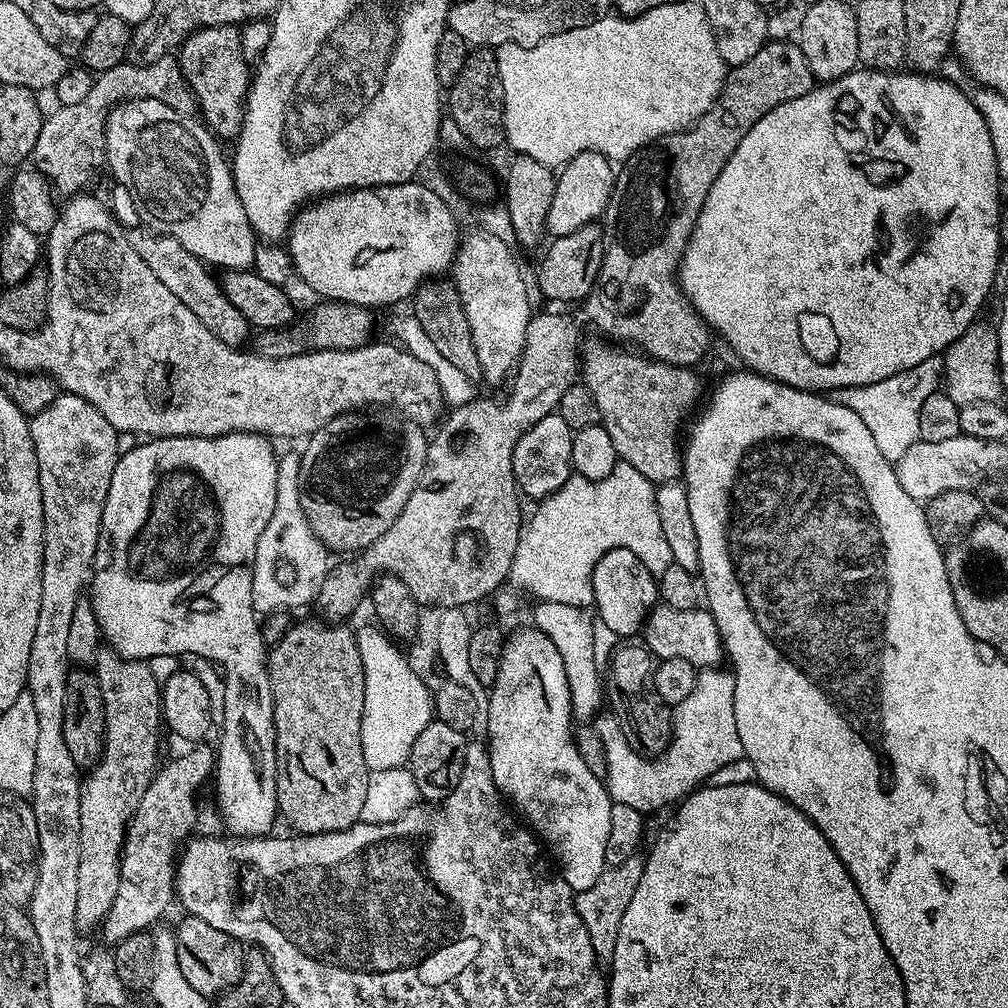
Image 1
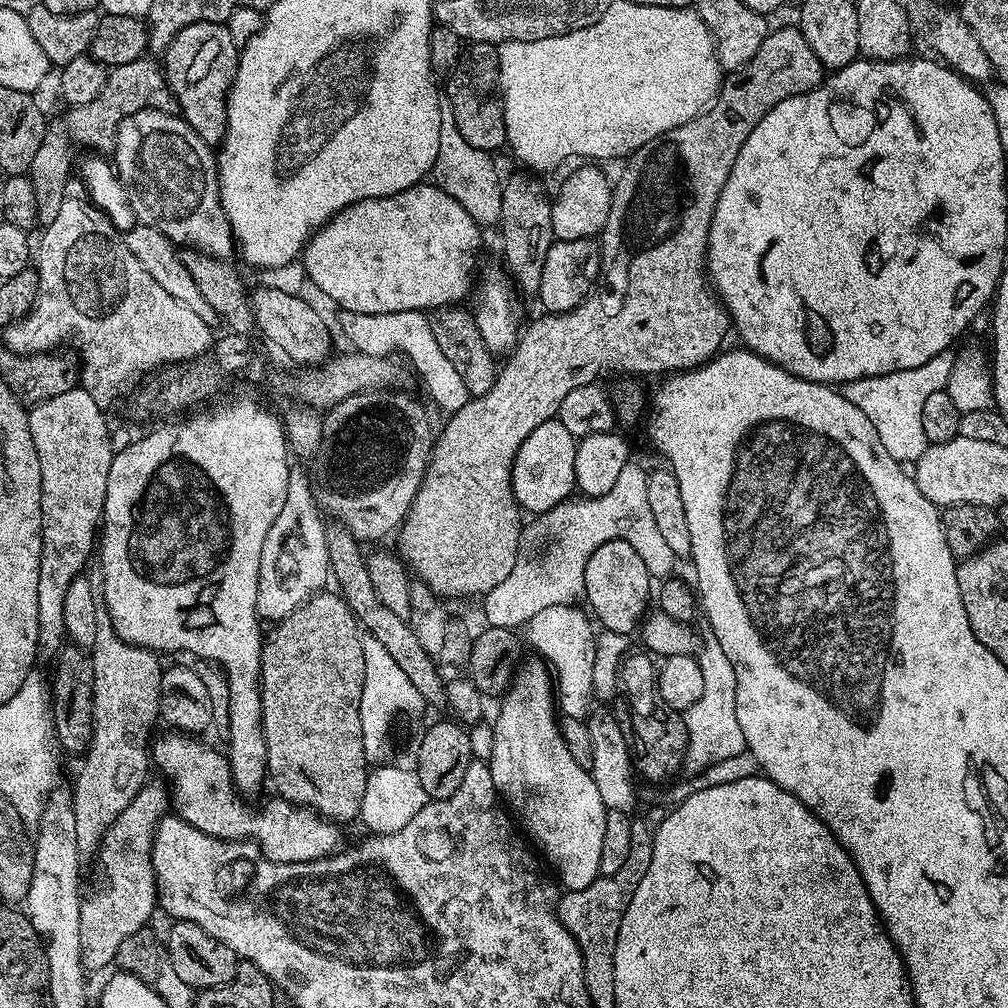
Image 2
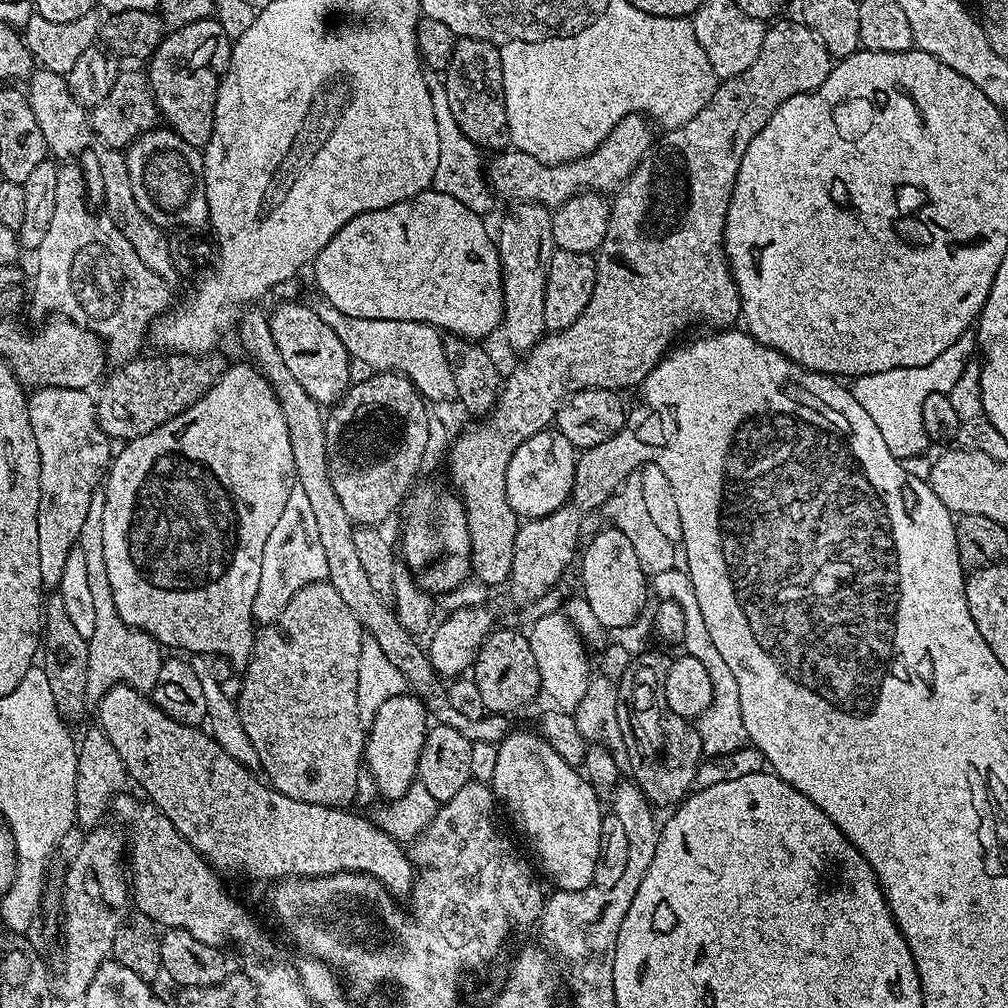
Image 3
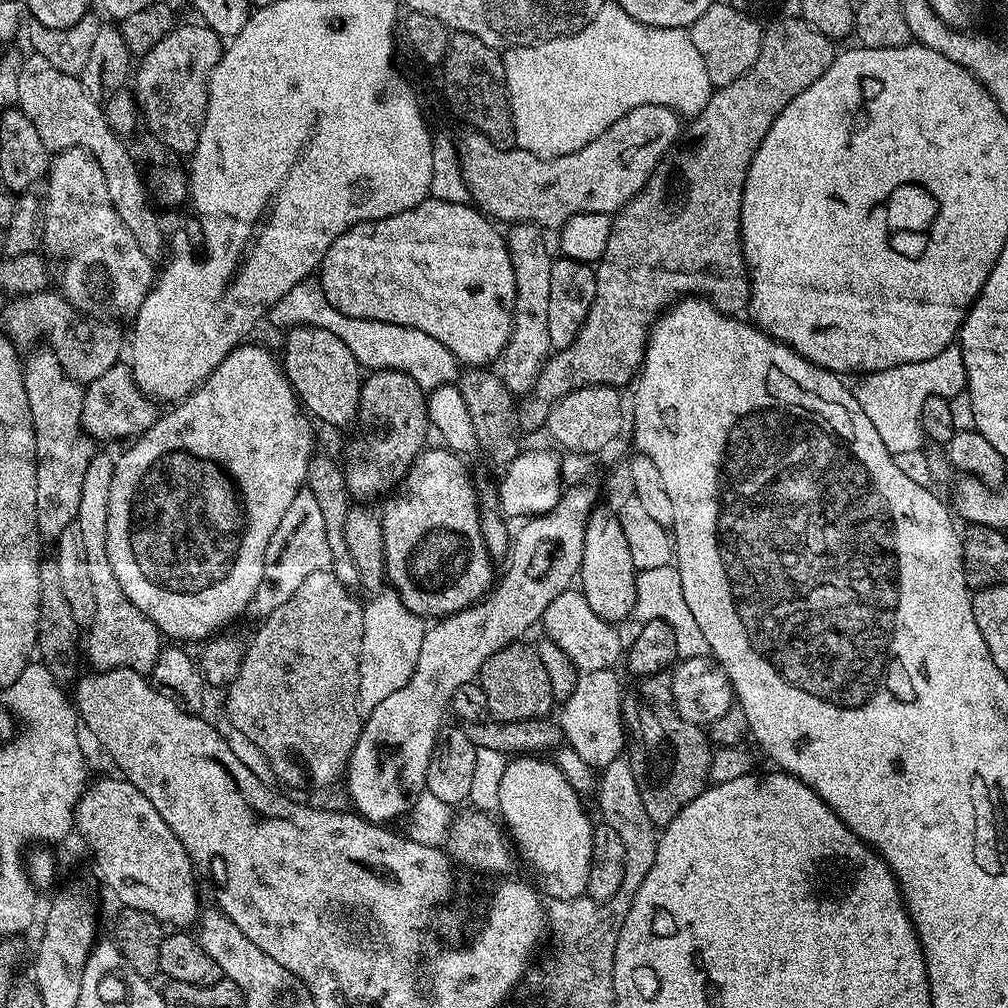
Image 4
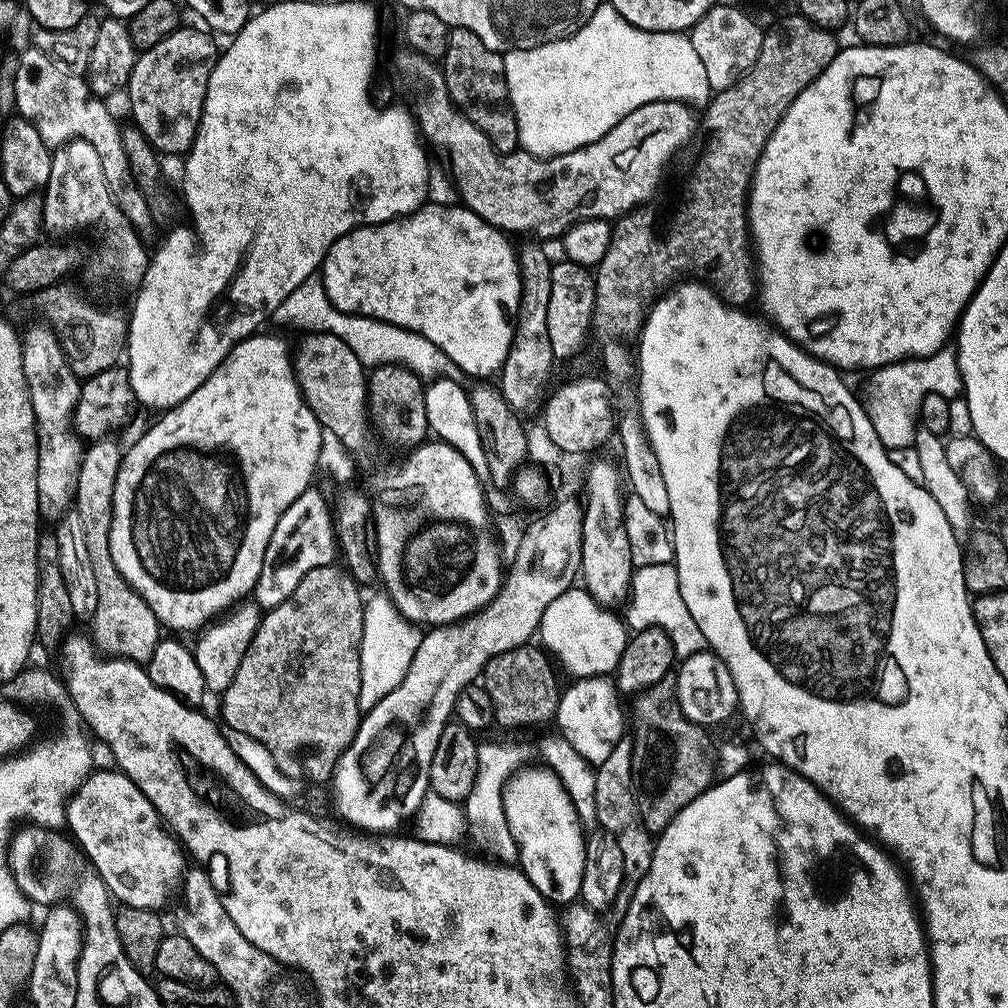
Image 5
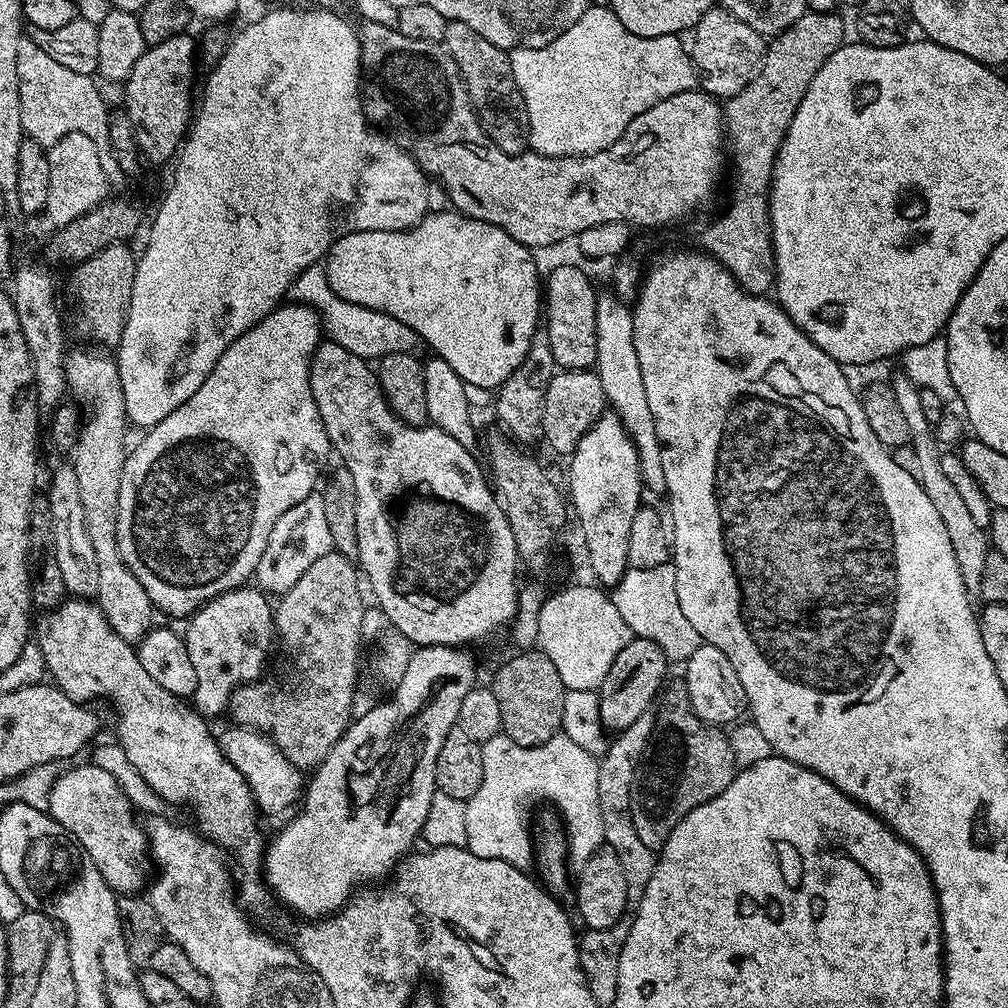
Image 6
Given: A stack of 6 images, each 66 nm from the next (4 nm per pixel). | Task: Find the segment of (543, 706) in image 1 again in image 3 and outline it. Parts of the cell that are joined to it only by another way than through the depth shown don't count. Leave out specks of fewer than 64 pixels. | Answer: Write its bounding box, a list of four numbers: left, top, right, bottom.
[490,731,602,890]

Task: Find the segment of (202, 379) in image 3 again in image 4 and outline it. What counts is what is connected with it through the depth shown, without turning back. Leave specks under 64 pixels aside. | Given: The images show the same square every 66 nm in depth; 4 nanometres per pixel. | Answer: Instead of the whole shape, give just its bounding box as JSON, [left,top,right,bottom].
[81,362,160,442]

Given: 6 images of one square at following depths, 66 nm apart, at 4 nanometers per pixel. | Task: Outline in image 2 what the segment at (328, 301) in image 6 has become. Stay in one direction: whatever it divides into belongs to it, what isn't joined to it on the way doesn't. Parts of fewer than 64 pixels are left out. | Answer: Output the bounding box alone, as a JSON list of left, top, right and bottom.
[337,309,470,413]

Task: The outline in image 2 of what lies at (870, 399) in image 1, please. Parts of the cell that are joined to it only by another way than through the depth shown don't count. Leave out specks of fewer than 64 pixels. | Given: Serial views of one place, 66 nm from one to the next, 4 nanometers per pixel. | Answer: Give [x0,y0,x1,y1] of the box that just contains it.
[838,360,938,462]

